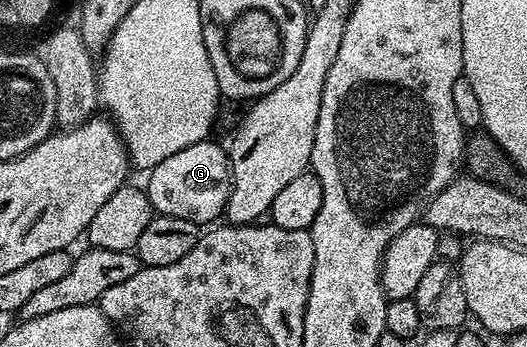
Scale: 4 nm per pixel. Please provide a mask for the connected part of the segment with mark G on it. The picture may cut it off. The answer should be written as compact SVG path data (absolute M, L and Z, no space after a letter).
M205 139L196 145L188 145L188 149L180 149L180 153L172 153L172 157L150 168L150 180L144 183L144 190L157 214L210 225L217 220L214 219L217 215L219 218L225 212L230 192L230 157L223 144L221 147L214 142Z

